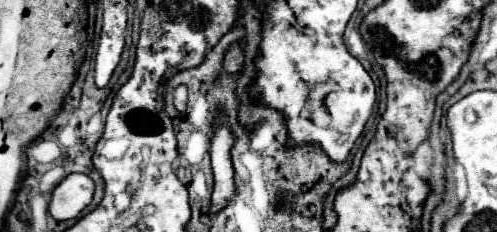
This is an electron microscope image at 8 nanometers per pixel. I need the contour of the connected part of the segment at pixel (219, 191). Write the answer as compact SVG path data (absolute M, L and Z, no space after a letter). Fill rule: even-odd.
M219 122L211 140L211 164L215 174L215 190L211 198L213 212L227 206L227 202L233 198L233 164L229 156L231 144L233 144L231 130L223 122Z

